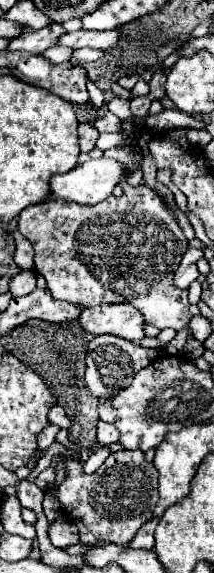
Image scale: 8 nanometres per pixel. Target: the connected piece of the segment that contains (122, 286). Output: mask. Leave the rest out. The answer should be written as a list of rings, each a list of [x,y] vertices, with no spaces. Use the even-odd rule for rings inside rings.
[[[124,185],[120,197],[108,197],[92,207],[80,207],[80,203],[64,203],[60,199],[30,205],[18,217],[18,231],[32,243],[36,251],[36,271],[46,279],[46,287],[54,299],[74,303],[82,309],[100,303],[132,303],[140,309],[146,323],[158,329],[172,327],[180,331],[188,325],[192,317],[188,311],[188,293],[172,283],[176,267],[188,249],[188,239],[164,201],[146,185]]]

